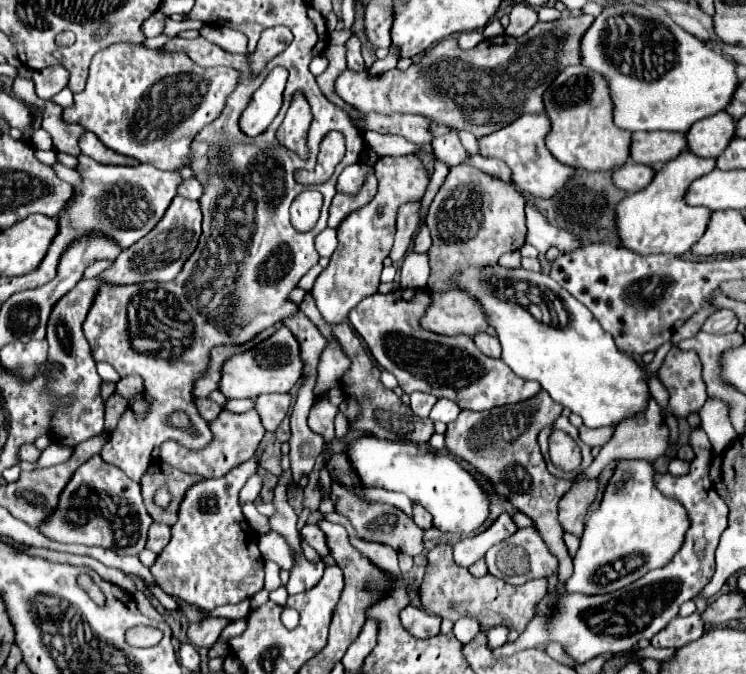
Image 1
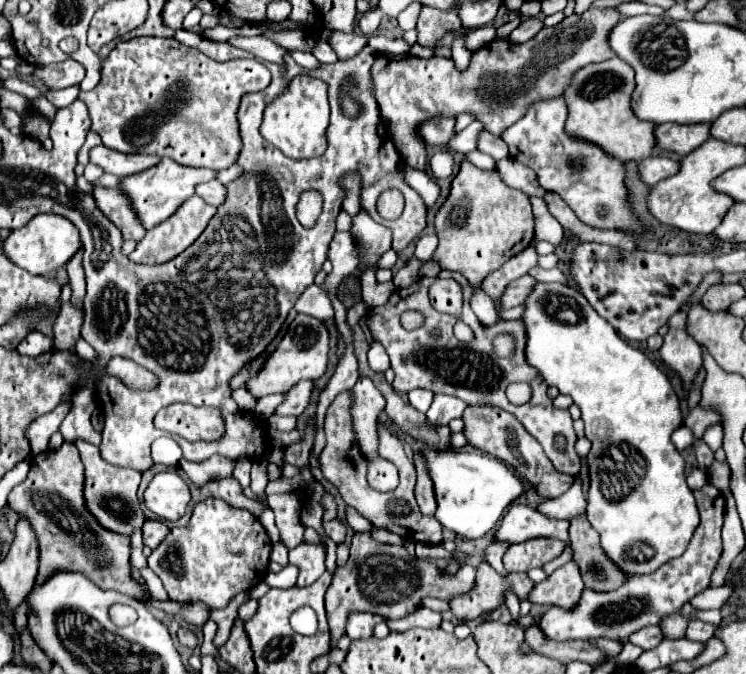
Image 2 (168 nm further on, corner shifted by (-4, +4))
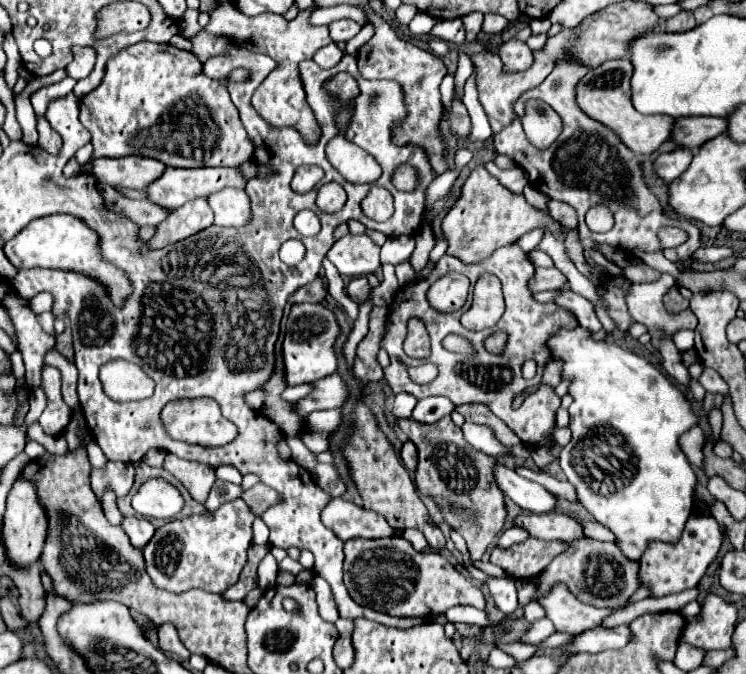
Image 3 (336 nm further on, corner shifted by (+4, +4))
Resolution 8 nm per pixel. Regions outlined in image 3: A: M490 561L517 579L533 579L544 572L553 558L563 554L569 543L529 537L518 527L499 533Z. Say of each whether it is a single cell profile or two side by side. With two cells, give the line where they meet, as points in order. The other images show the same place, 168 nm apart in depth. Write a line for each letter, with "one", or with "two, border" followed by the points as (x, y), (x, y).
A: two, border (528, 537), (505, 548), (496, 547)

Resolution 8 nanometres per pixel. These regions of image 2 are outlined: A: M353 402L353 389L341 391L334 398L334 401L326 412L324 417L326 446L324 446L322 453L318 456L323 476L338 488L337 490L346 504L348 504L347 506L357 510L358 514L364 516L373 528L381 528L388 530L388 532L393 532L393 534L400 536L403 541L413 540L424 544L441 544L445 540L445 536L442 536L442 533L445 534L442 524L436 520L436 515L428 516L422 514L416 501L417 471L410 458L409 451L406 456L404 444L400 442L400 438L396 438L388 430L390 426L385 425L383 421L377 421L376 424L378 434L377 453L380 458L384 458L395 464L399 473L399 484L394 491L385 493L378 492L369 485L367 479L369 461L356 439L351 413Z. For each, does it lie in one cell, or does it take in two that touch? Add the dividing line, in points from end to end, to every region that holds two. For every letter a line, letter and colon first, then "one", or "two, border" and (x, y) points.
A: one

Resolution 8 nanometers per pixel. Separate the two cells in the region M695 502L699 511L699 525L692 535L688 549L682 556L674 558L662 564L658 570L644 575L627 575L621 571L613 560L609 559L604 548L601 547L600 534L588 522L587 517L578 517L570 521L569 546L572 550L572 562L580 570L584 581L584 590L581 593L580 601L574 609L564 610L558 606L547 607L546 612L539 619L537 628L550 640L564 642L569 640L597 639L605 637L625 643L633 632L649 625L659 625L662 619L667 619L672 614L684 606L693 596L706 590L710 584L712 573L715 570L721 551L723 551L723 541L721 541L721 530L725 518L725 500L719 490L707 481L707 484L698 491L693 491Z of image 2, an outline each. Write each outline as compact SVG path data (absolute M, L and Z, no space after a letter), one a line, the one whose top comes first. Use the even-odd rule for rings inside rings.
M710 481L693 493L699 511L699 525L682 556L662 564L649 574L631 575L625 584L613 591L593 592L592 589L584 589L574 609L547 607L537 625L541 633L556 642L605 637L625 643L636 630L659 625L662 619L677 613L693 596L706 590L723 551L721 530L725 518L725 500Z
M587 517L570 521L569 546L572 562L580 570L585 589L608 592L620 588L631 578L609 559L601 547L600 534L588 522Z

